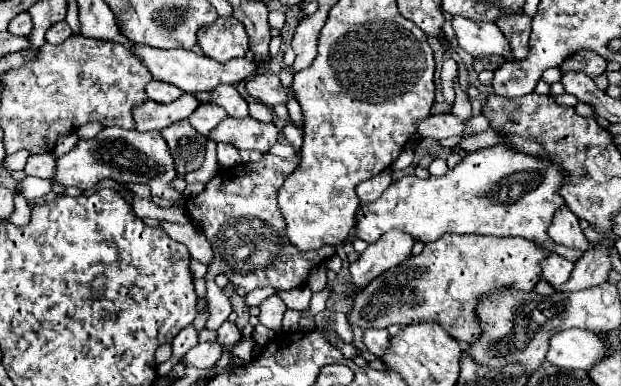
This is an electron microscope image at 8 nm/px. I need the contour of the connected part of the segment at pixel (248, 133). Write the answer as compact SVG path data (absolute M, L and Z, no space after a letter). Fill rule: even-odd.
M226 118L208 138L216 142L226 142L236 146L238 150L260 150L266 152L276 142L278 130L276 126L248 118Z

